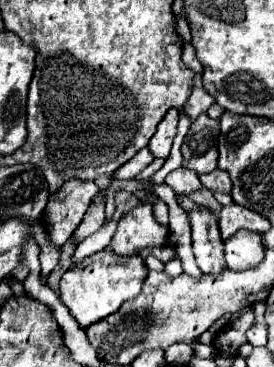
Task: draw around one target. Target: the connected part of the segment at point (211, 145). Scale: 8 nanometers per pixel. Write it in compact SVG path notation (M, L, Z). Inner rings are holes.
M201 114L183 140L183 166L195 170L199 176L213 172L217 168L217 136L219 122Z

